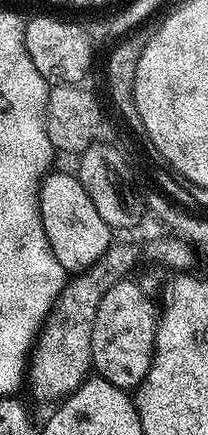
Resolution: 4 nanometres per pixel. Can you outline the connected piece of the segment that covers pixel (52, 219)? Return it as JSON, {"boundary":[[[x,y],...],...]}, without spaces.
{"boundary":[[[52,171],[39,187],[39,213],[49,238],[49,246],[63,271],[78,274],[92,268],[112,247],[113,229],[97,214],[93,200],[78,177],[71,172]]]}

